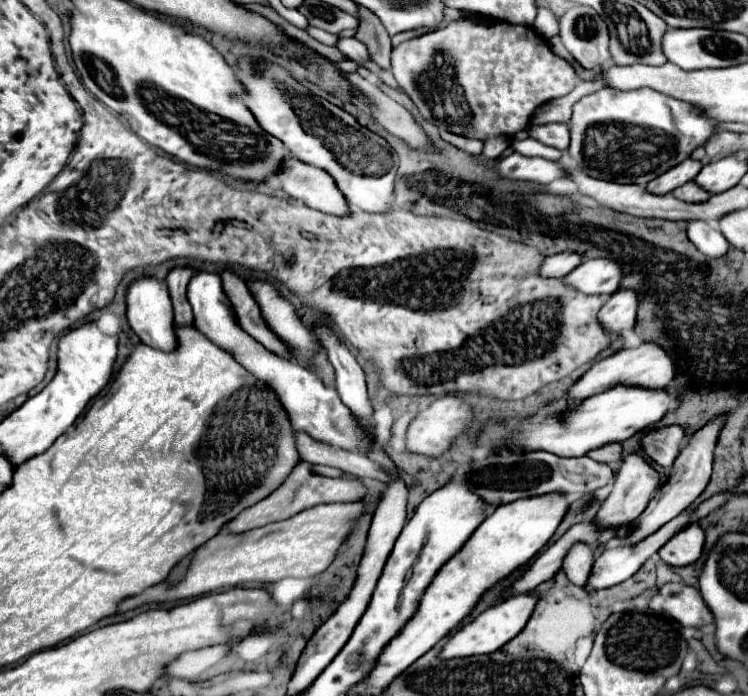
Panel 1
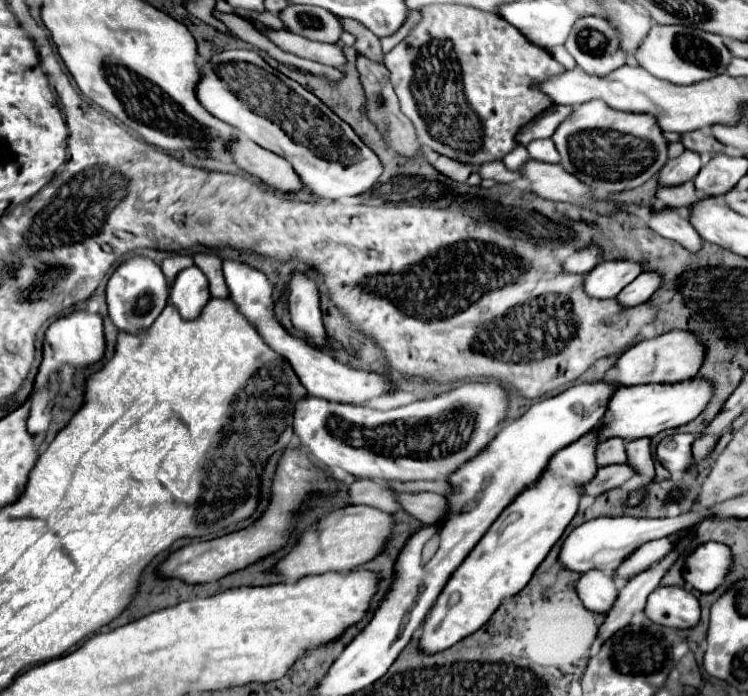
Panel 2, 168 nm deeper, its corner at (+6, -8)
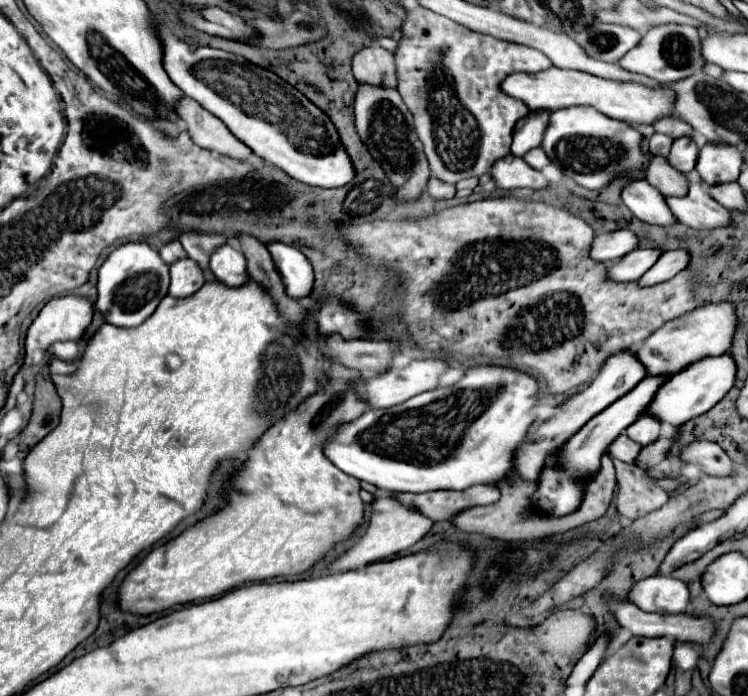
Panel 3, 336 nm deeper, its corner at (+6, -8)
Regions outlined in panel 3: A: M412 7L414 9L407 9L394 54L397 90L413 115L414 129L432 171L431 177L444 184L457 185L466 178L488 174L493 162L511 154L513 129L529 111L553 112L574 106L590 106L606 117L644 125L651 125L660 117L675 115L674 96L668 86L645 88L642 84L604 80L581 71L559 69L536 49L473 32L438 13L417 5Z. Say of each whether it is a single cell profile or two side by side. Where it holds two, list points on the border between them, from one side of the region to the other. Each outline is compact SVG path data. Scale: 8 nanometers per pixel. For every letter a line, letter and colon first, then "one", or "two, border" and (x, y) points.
A: two, border (552, 67), (537, 72), (511, 72), (499, 84), (505, 95), (517, 99), (529, 110)

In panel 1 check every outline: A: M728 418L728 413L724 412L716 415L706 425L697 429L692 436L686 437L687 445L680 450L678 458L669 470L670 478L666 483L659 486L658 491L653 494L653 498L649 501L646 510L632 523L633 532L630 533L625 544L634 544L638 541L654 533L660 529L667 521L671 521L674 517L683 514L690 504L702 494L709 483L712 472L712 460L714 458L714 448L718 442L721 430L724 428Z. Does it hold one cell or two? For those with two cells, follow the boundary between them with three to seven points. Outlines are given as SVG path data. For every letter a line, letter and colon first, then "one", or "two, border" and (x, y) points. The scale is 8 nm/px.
A: one

